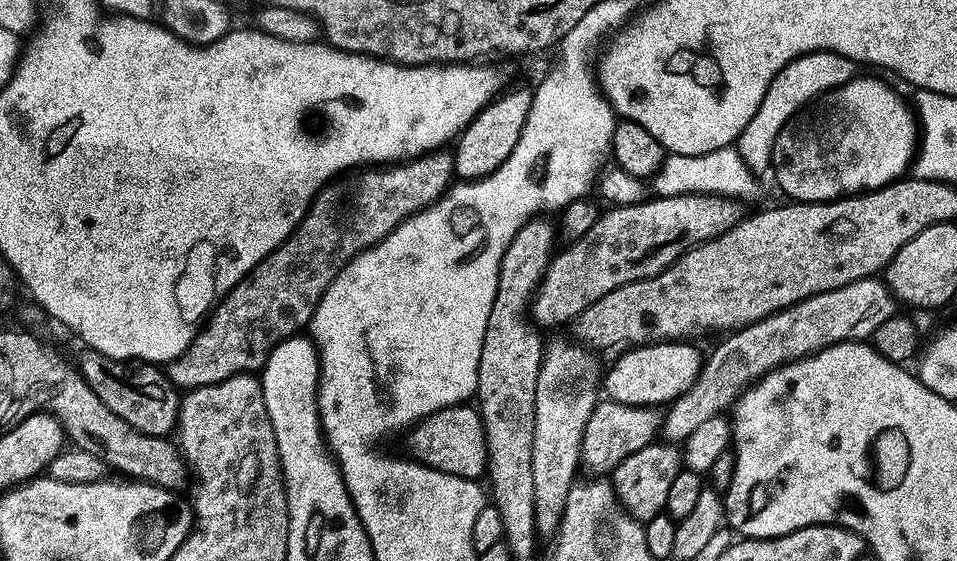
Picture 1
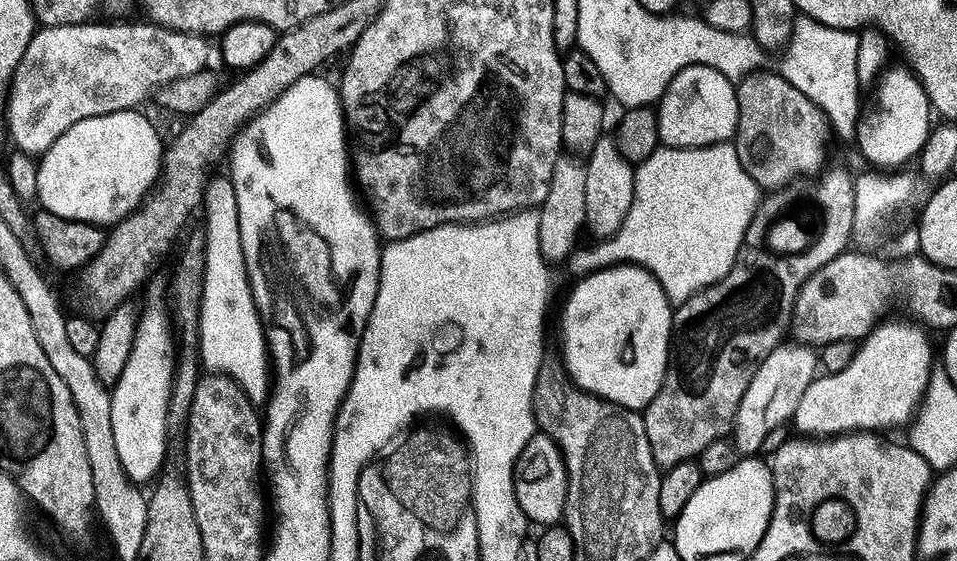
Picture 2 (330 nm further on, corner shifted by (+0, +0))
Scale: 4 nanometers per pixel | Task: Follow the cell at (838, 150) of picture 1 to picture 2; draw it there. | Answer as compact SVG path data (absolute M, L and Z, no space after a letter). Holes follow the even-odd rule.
M889 67L875 85L876 101L872 109L859 121L855 139L860 139L860 148L869 165L880 170L896 170L907 165L907 160L915 161L927 141L933 127L934 109L928 103L928 95L920 79L911 67Z

